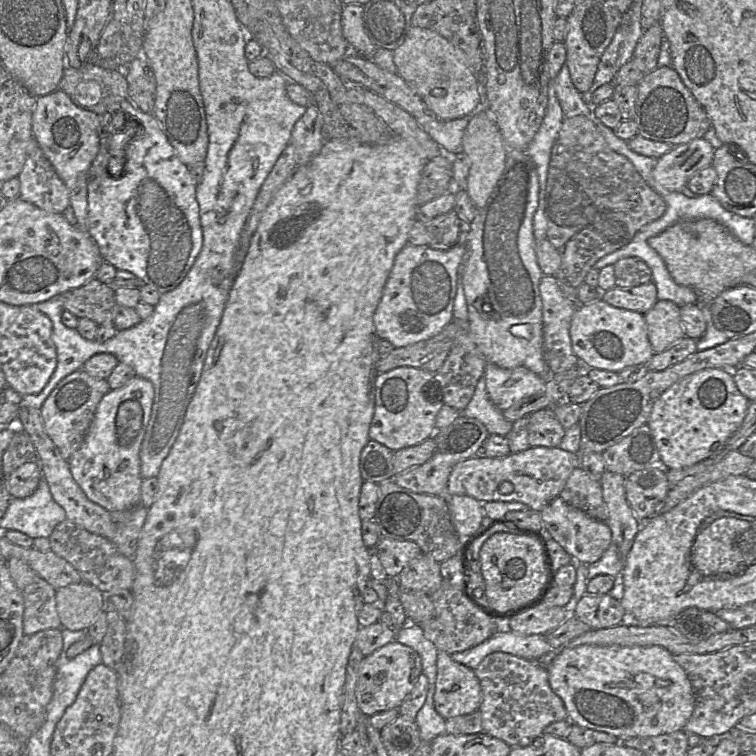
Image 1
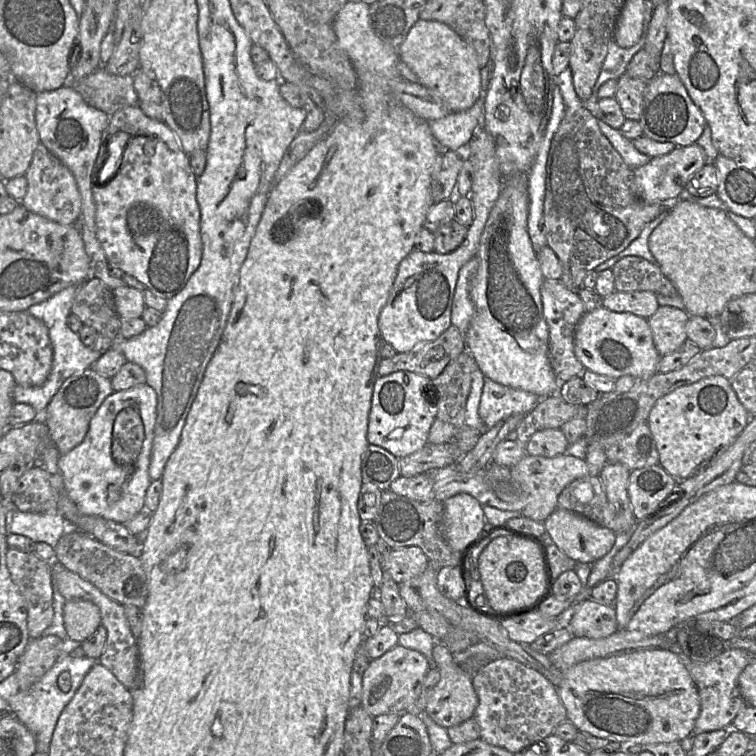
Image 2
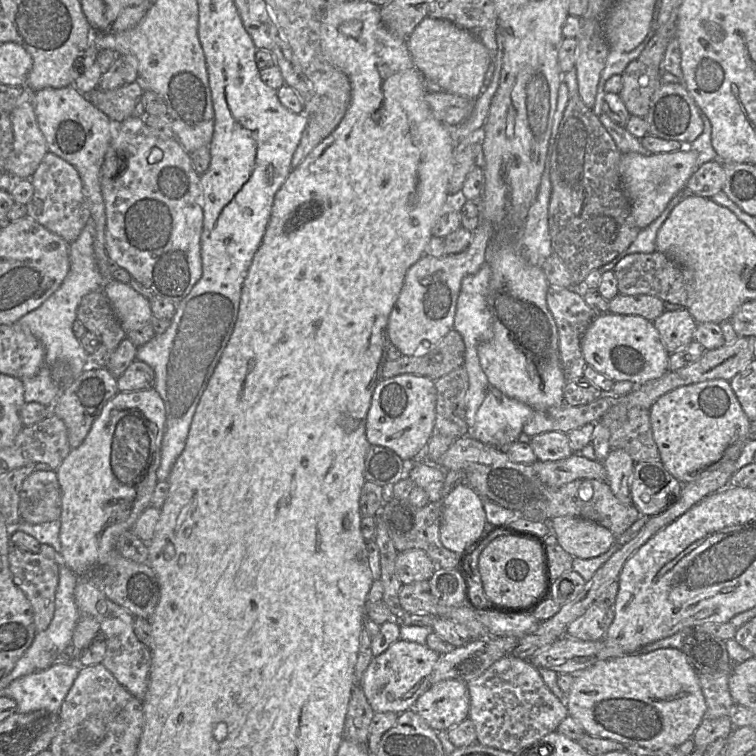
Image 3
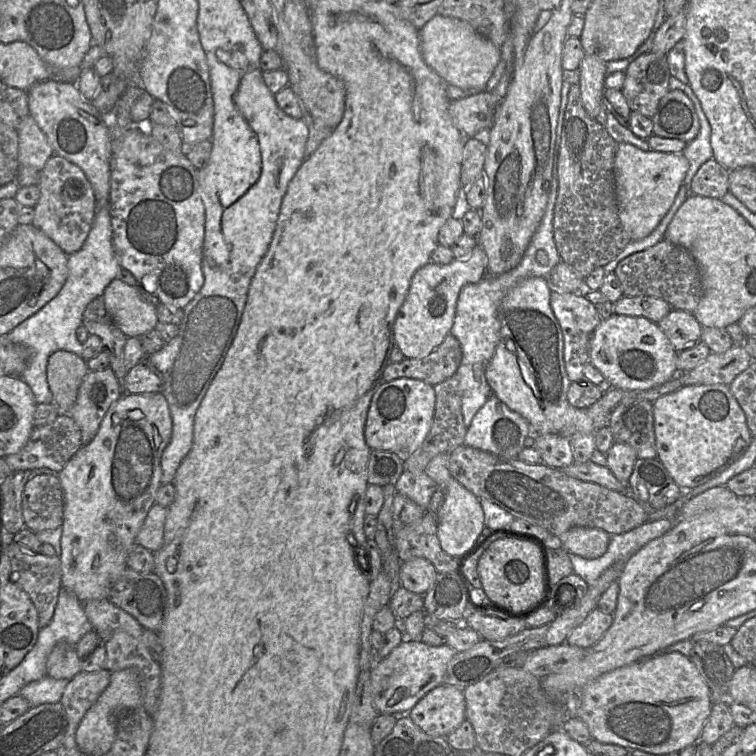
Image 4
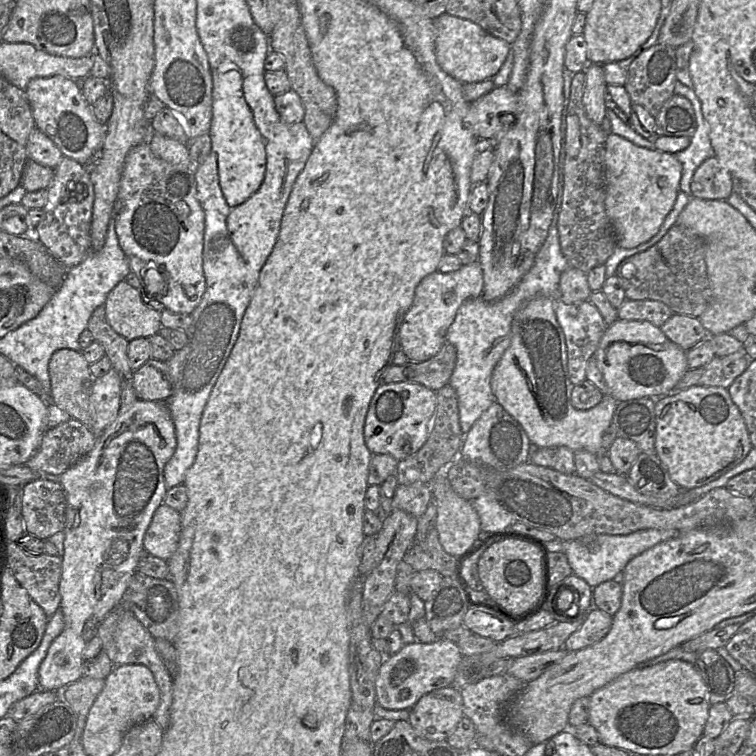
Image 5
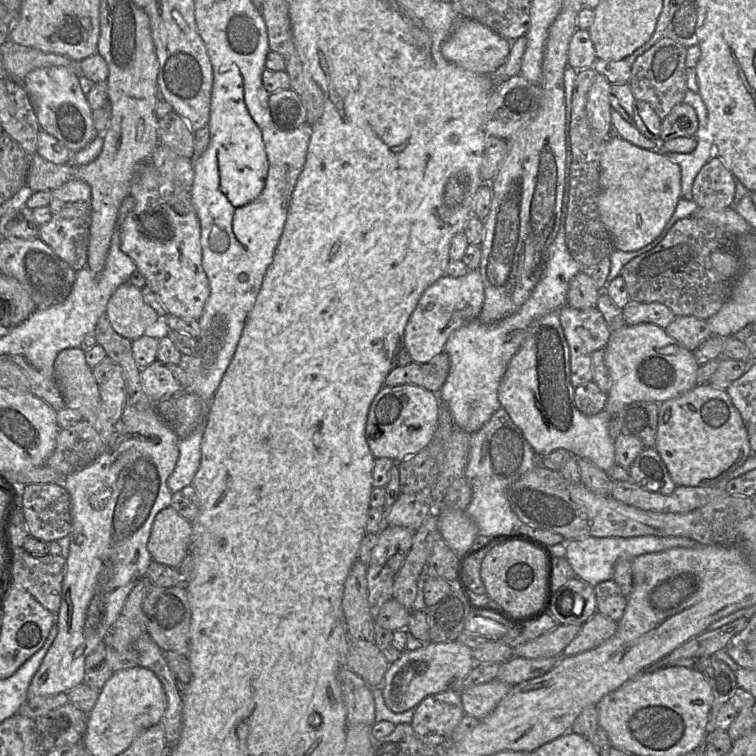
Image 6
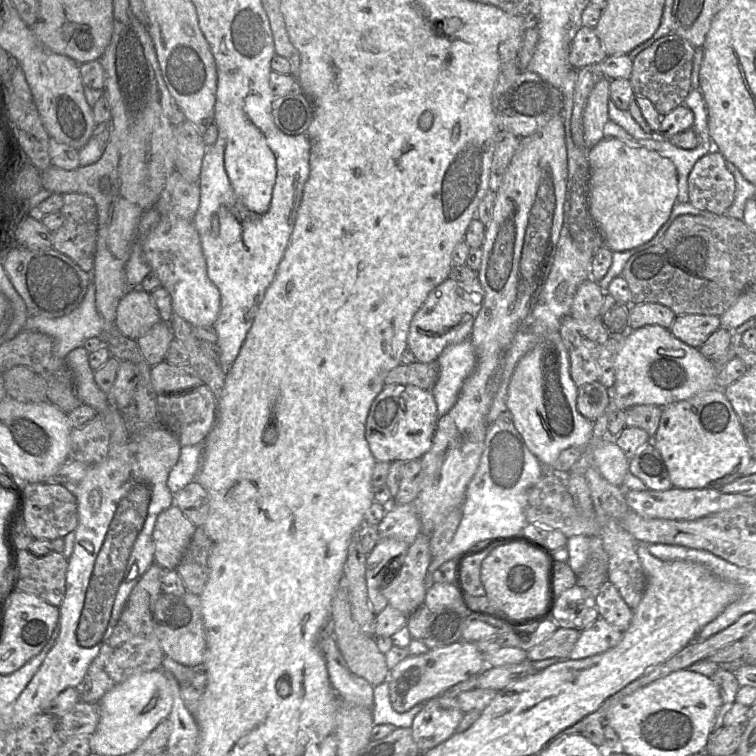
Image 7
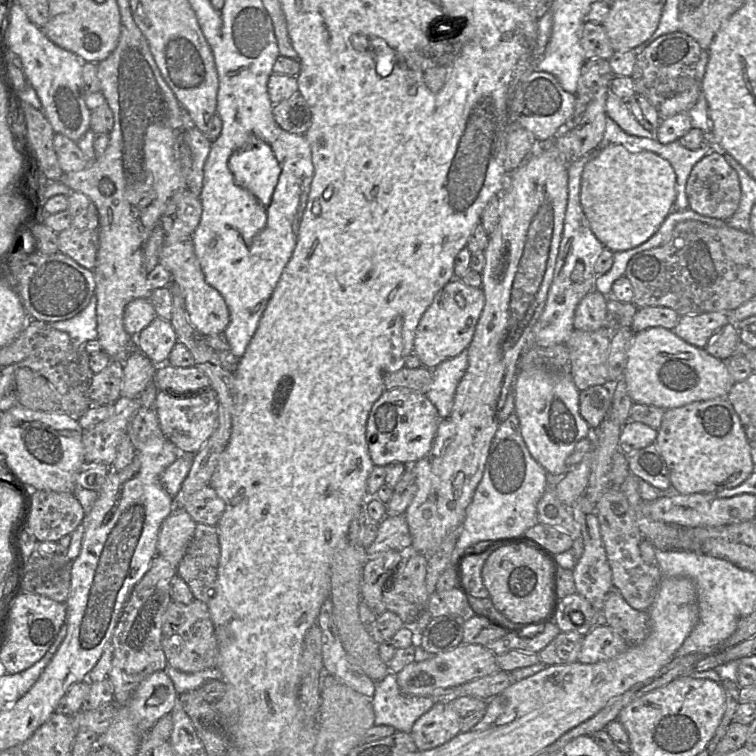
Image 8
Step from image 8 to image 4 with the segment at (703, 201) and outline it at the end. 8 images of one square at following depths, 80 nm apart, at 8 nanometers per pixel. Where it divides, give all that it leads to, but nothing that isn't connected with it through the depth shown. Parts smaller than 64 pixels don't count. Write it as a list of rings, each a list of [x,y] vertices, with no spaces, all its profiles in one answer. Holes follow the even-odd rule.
[[[714,158],[707,160],[692,178],[692,193],[720,199],[729,191],[729,171]]]

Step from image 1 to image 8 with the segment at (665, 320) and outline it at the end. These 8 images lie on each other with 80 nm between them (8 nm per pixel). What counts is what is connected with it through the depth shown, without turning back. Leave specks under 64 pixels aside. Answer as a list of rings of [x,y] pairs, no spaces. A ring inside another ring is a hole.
[[[728,313],[688,314],[679,318],[672,331],[688,344],[704,349],[715,332],[728,323]]]

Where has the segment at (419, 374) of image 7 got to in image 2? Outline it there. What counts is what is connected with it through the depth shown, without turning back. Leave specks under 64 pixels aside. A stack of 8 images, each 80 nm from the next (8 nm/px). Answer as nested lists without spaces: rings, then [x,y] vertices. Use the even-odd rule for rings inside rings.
[[[452,324],[437,339],[422,343],[409,352],[397,353],[392,358],[382,359],[378,373],[379,376],[387,376],[396,371],[409,371],[433,380],[465,349],[463,335]]]

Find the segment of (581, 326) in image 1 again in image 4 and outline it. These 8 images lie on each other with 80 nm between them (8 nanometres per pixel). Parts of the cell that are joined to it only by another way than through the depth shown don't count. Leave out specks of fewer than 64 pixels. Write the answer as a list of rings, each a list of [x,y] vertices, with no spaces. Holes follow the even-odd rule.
[[[612,314],[602,319],[589,343],[589,361],[610,382],[624,391],[645,391],[660,386],[677,373],[677,352],[658,324],[644,318]]]

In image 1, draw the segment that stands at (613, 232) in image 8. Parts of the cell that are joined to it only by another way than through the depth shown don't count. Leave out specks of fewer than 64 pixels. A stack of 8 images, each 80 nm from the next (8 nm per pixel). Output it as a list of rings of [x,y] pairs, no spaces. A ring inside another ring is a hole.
[[[704,138],[674,146],[657,159],[652,172],[653,190],[658,194],[682,192],[694,172],[712,164],[714,151]]]

